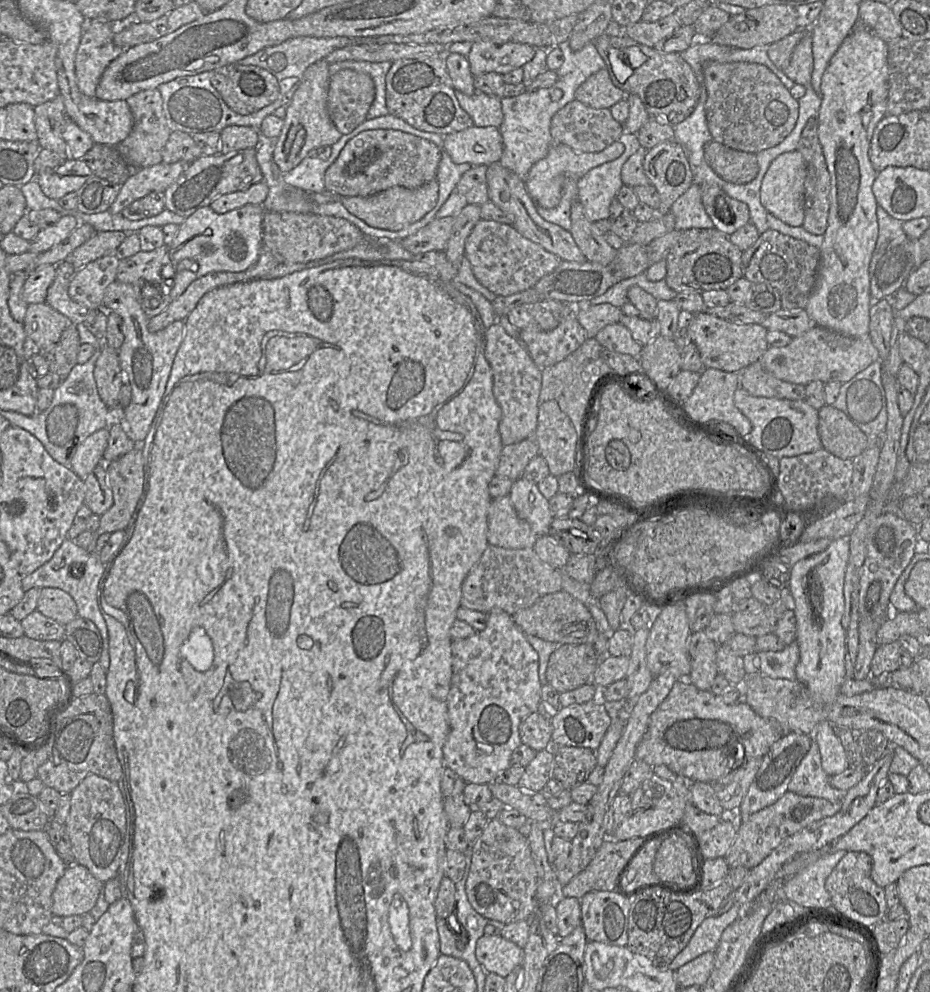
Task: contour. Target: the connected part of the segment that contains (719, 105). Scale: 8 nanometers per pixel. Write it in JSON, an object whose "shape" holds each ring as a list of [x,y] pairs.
{"shape":[[[709,60],[703,64],[703,74],[707,91],[706,119],[714,141],[756,154],[781,143],[795,127],[799,115],[798,100],[766,66]]]}

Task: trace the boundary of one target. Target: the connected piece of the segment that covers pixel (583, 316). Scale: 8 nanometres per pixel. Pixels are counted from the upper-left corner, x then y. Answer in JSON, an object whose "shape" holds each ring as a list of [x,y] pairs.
{"shape":[[[610,303],[581,305],[575,311],[587,338],[594,338],[605,326],[618,323],[621,315],[620,308]]]}

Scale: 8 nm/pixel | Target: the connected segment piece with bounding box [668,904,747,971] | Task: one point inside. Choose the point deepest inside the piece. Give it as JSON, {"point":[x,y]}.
{"point":[706,937]}

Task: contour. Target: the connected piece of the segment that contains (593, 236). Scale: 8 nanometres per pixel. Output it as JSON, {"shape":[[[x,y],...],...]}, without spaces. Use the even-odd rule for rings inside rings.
{"shape":[[[575,200],[570,210],[571,228],[570,233],[588,261],[602,265],[609,264],[617,254],[617,250],[606,241],[605,234],[601,233],[587,219],[580,200]]]}

